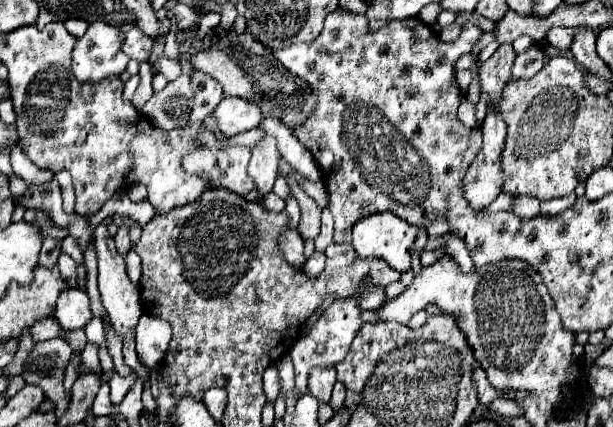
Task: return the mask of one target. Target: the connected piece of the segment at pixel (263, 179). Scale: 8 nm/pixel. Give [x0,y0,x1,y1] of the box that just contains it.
[249,136,279,198]

